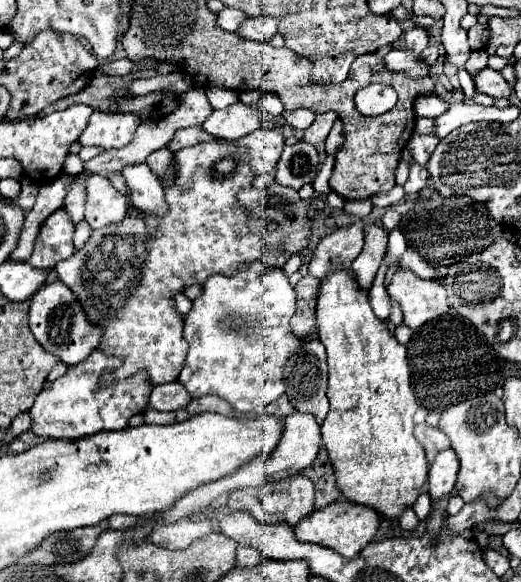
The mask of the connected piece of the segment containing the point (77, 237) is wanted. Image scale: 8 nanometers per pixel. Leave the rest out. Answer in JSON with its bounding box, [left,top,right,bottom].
[74,220,92,250]

